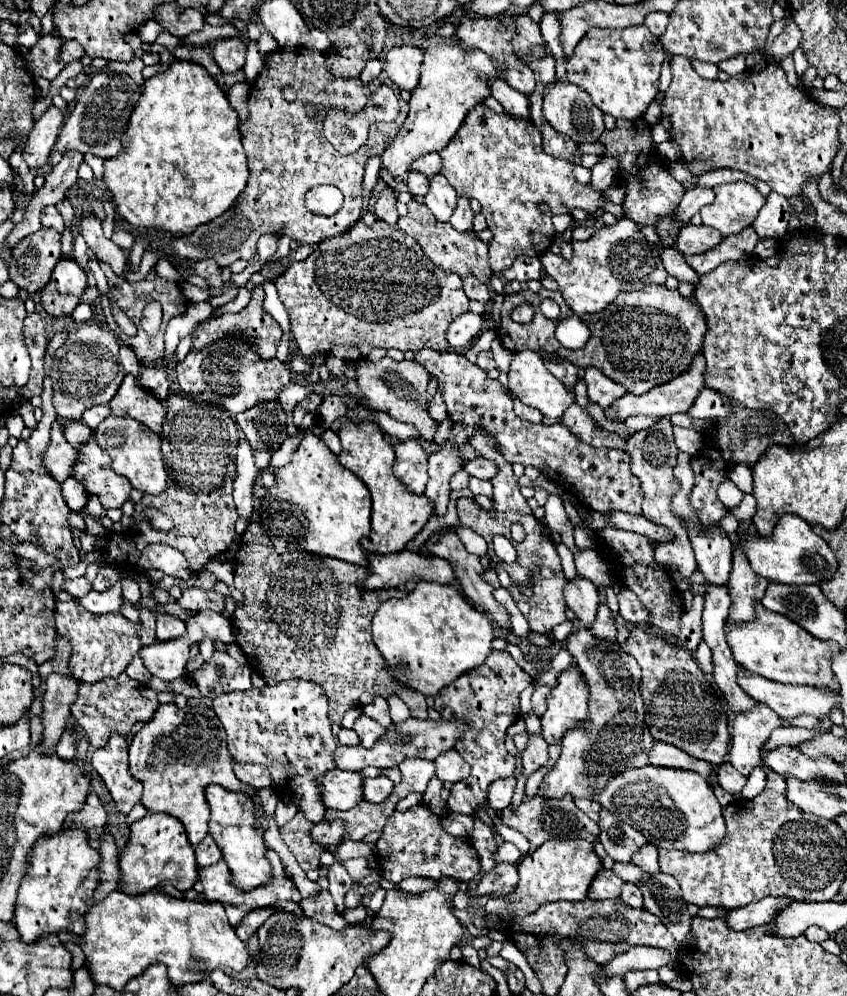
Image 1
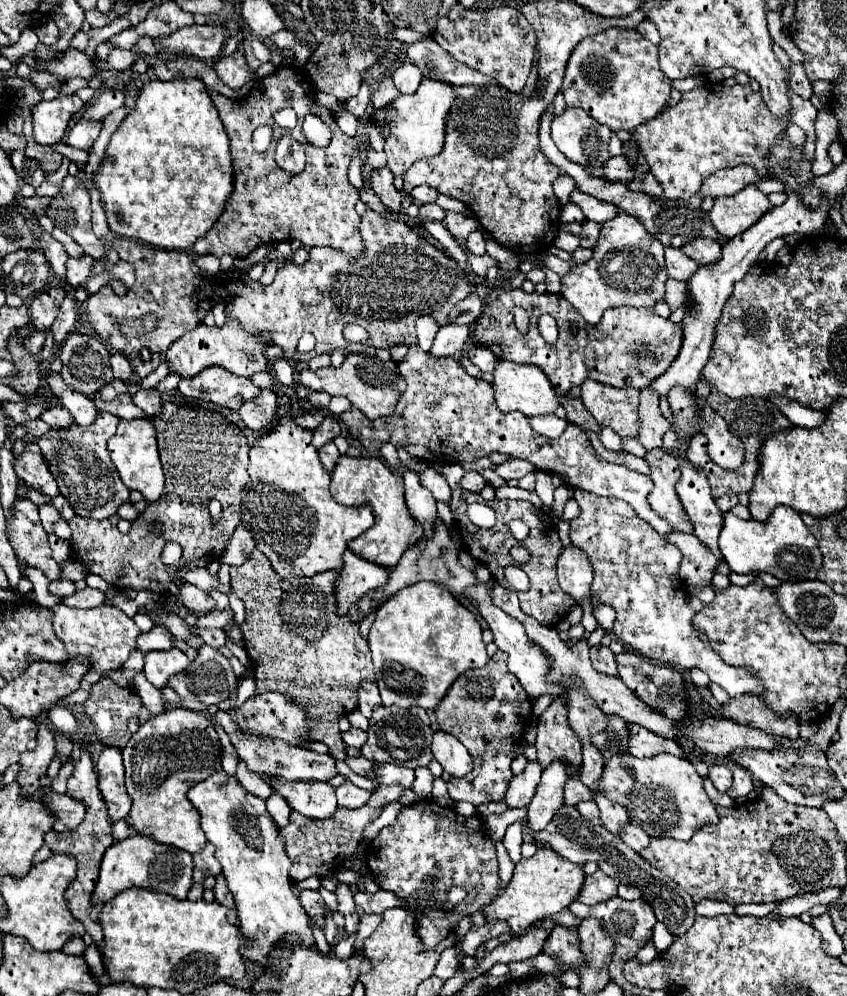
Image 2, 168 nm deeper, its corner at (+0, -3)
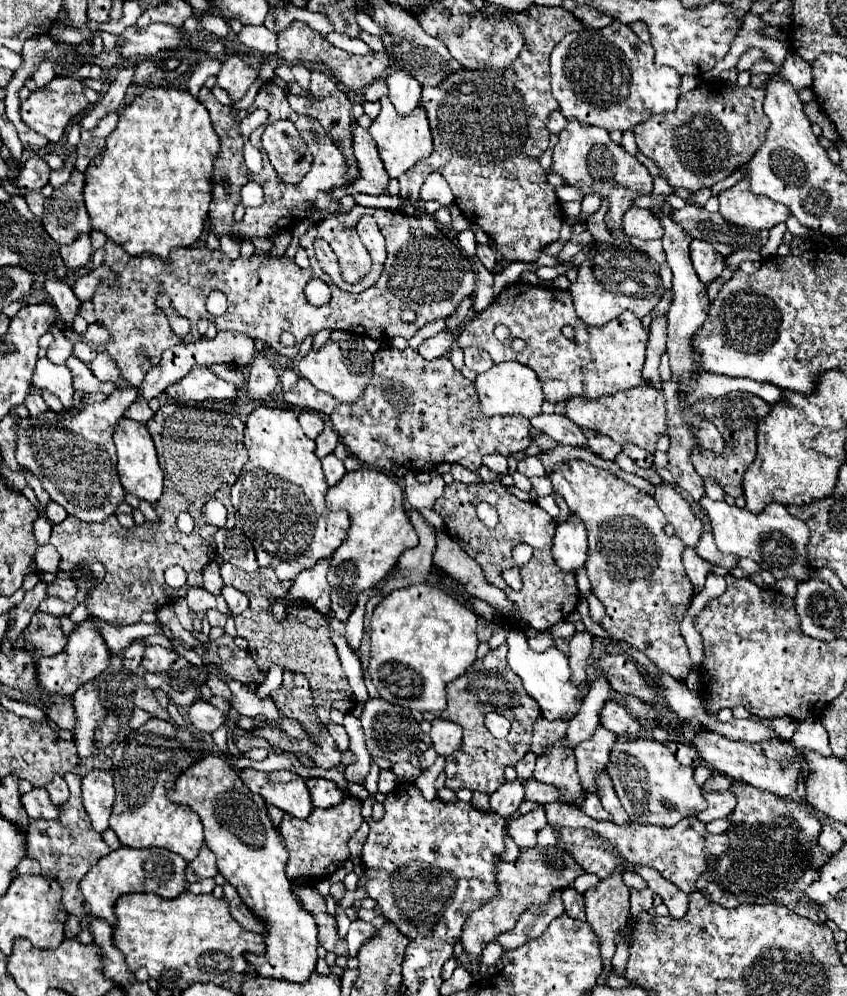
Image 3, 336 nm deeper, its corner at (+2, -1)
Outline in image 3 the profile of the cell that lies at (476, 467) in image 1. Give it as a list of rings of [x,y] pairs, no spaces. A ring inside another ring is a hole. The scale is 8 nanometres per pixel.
[[[527,456],[525,460],[521,460],[517,464],[517,472],[521,472],[523,476],[527,478],[535,478],[535,476],[545,476],[545,470],[543,470],[543,464],[539,462],[537,456]]]

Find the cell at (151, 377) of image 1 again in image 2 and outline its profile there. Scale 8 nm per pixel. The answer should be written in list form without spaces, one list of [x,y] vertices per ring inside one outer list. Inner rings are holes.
[[[155,388],[151,390],[137,390],[137,394],[133,396],[135,406],[139,406],[149,418],[155,418],[161,410],[161,396]]]

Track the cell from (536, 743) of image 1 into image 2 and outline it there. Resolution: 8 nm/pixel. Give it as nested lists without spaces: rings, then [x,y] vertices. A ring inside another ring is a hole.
[[[529,762],[527,768],[523,770],[523,774],[513,776],[509,782],[509,788],[505,792],[503,802],[507,804],[507,808],[523,808],[529,806],[535,788],[539,784],[541,778],[541,766],[537,762]]]

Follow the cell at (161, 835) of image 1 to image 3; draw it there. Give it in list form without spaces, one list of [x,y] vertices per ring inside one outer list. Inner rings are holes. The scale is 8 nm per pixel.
[[[121,846],[107,856],[103,856],[81,880],[81,892],[85,898],[85,904],[89,906],[89,912],[97,918],[105,918],[109,924],[115,924],[113,920],[113,904],[121,894],[129,892],[153,892],[163,898],[177,898],[181,892],[187,890],[187,880],[185,880],[185,868],[187,860],[181,858],[179,854],[173,854],[163,848],[149,848],[149,850],[135,850]]]

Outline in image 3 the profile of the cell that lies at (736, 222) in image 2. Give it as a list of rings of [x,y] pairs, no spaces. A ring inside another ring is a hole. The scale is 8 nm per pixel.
[[[741,180],[733,188],[723,190],[719,196],[719,214],[741,228],[773,228],[779,222],[785,222],[789,208],[777,204],[767,196],[755,196],[749,190],[749,182]]]

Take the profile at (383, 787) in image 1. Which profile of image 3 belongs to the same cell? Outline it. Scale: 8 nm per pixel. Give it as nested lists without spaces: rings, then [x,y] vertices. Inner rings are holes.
[[[309,778],[307,780],[313,804],[317,808],[331,808],[337,802],[341,802],[345,796],[349,796],[349,792],[341,790],[333,780],[325,780],[325,778]]]

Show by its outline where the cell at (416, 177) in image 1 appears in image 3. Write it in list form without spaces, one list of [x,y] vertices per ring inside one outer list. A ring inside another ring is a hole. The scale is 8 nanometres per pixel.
[[[431,174],[421,186],[421,200],[437,200],[441,206],[453,204],[453,192],[441,174]]]

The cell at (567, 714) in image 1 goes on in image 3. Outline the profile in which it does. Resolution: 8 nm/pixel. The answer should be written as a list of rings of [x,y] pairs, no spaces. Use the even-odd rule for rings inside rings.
[[[561,738],[555,744],[545,746],[543,754],[537,756],[537,766],[533,770],[533,778],[561,788],[561,802],[571,804],[583,790],[577,770],[575,770],[575,766],[577,766],[575,760],[577,758],[575,758],[573,748],[569,748],[567,740]]]

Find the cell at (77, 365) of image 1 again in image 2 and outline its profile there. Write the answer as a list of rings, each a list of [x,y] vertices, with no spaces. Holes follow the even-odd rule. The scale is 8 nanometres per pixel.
[[[71,334],[61,346],[63,370],[61,376],[67,384],[73,384],[75,390],[87,394],[95,394],[111,380],[111,368],[107,366],[107,358],[111,352],[93,336]]]

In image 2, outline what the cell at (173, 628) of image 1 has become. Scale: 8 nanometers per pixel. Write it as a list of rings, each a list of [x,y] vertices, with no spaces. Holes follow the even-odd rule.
[[[153,626],[149,632],[145,632],[137,638],[137,650],[143,654],[153,652],[153,650],[169,650],[169,648],[173,648],[171,636],[161,626]]]

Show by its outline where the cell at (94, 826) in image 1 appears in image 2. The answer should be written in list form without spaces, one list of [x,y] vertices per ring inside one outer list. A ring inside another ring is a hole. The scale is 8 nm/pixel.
[[[47,792],[41,796],[41,802],[47,806],[47,810],[55,816],[55,824],[53,828],[57,832],[63,830],[73,830],[75,826],[79,826],[79,822],[83,822],[83,804],[75,802],[71,796],[67,794],[57,794],[57,792]]]

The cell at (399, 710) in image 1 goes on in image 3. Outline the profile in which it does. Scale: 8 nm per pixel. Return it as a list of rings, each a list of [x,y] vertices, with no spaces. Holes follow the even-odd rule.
[[[431,584],[399,588],[371,616],[369,676],[381,698],[403,708],[439,714],[447,706],[445,686],[477,660],[477,616]]]

